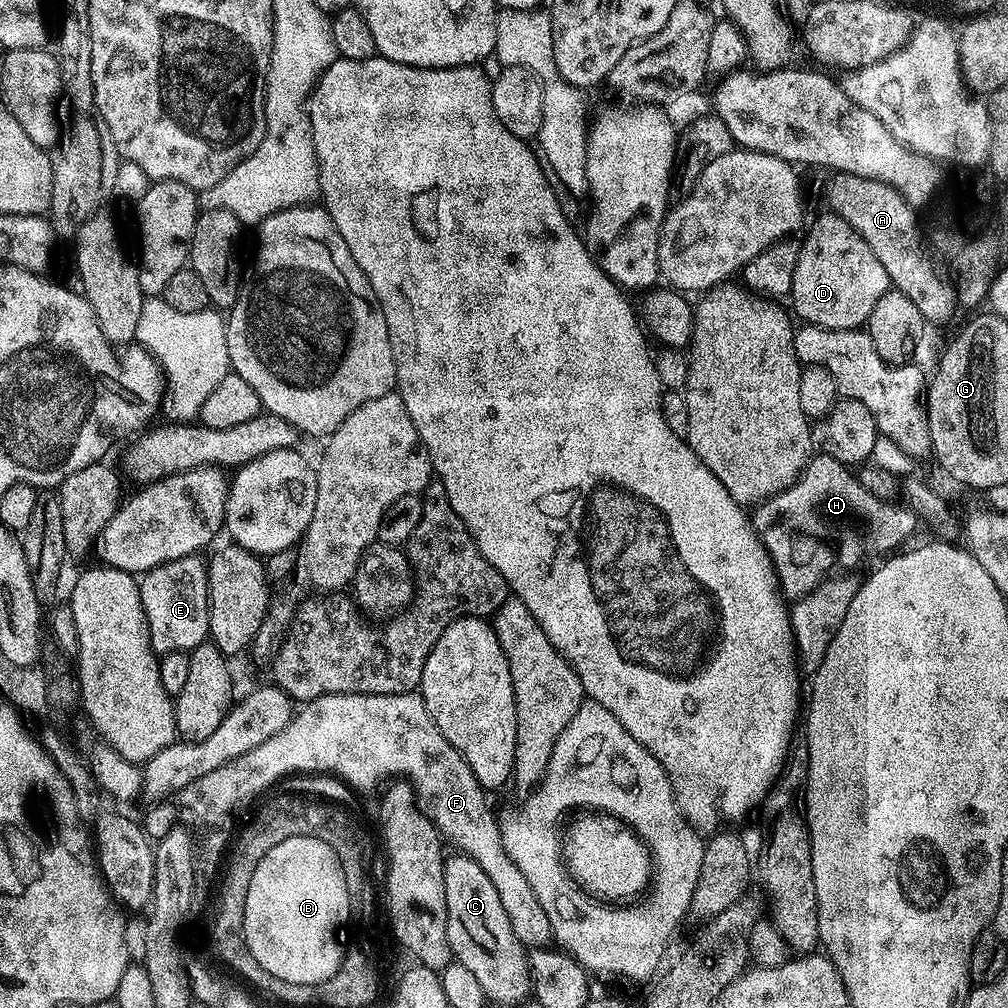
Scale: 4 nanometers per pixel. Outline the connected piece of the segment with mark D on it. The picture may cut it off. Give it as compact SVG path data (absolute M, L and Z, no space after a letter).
M831 210L825 211L825 216L820 216L807 229L808 237L804 244L799 245L798 266L794 266L794 282L790 293L792 300L791 311L801 316L804 324L817 324L819 328L854 328L859 329L867 325L871 311L878 300L890 289L890 281L882 262L874 255L874 250L866 246L866 238L850 226L840 216L835 216Z

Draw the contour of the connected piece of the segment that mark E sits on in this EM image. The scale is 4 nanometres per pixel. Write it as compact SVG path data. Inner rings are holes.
M199 555L178 558L174 562L166 562L154 570L143 573L139 581L140 597L146 614L146 622L150 630L152 649L157 654L165 652L189 653L198 645L209 639L208 634L208 570L205 561Z

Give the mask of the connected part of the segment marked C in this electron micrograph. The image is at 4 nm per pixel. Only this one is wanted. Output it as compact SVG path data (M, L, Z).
M463 854L445 855L444 881L446 882L446 934L448 945L455 963L469 967L478 978L485 997L496 1004L510 1004L518 1000L529 999L532 992L532 975L528 969L529 949L518 938L514 938L514 929L510 927L510 918L502 910L502 901L498 899L498 890L490 882L490 874L474 862L474 858Z

